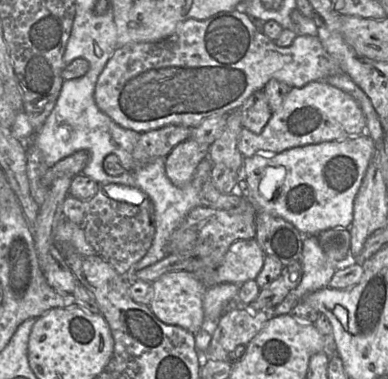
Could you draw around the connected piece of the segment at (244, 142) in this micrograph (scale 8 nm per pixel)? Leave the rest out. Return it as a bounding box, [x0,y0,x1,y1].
[237,81,367,158]

